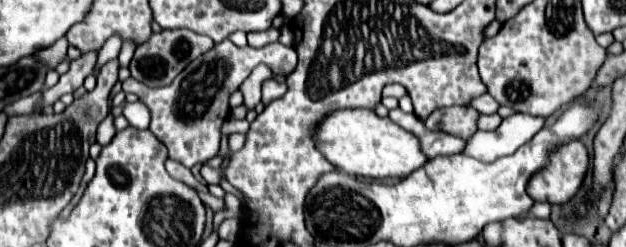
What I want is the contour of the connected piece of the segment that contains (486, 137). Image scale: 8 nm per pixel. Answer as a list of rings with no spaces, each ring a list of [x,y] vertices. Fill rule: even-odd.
[[[513,114],[501,122],[499,128],[491,132],[477,130],[469,140],[465,154],[483,162],[493,162],[501,156],[513,154],[523,144],[527,144],[541,128],[545,120],[539,116]]]

